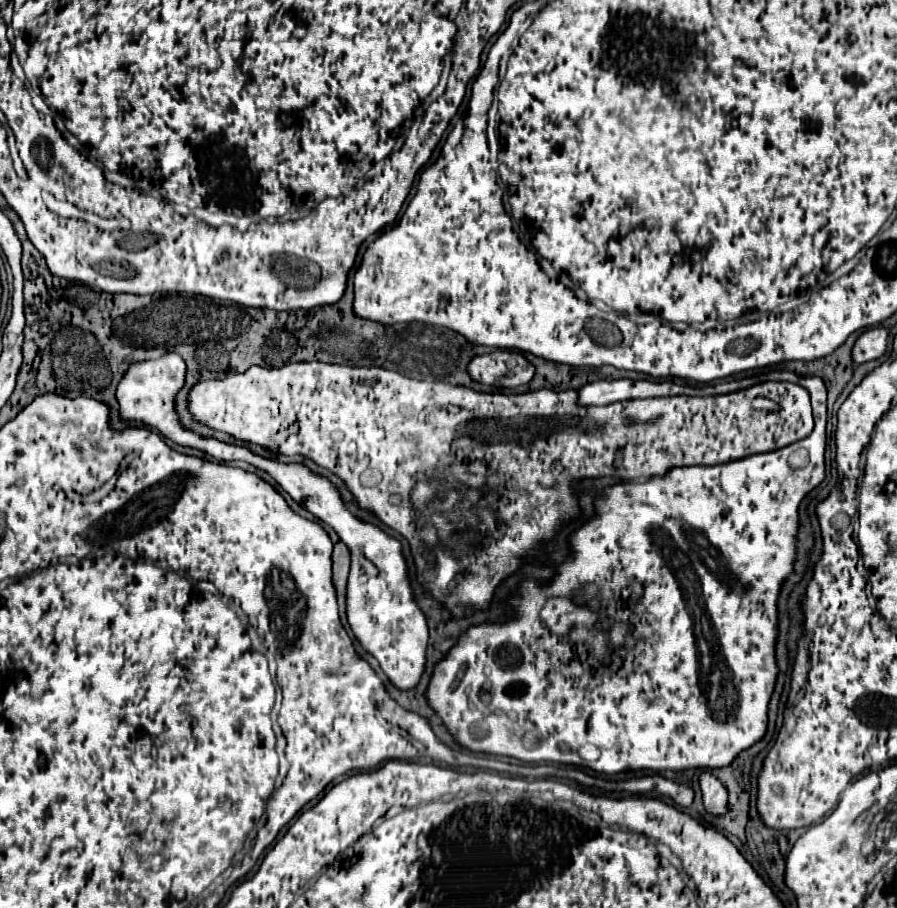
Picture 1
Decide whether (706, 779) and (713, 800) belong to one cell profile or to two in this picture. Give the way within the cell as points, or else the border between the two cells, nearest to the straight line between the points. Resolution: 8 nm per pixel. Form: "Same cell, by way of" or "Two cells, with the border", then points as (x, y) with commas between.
Same cell, by way of (707, 790)

